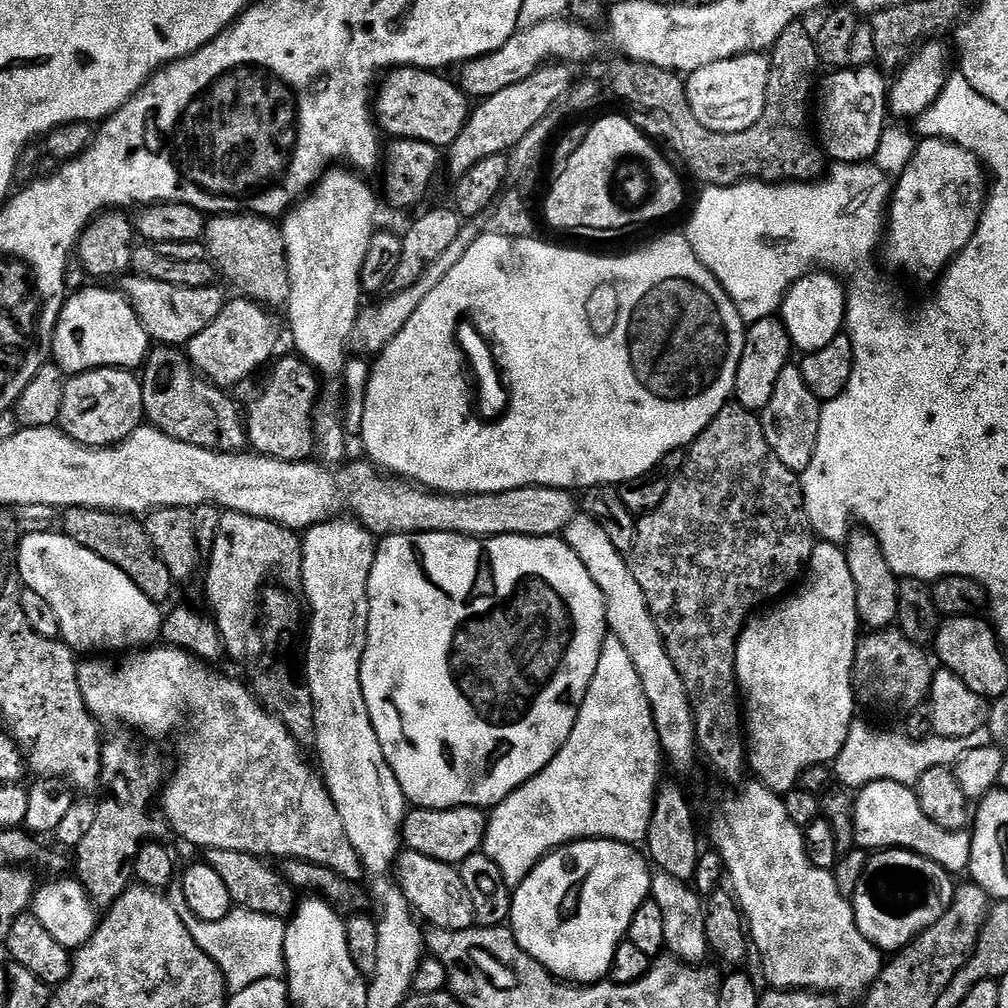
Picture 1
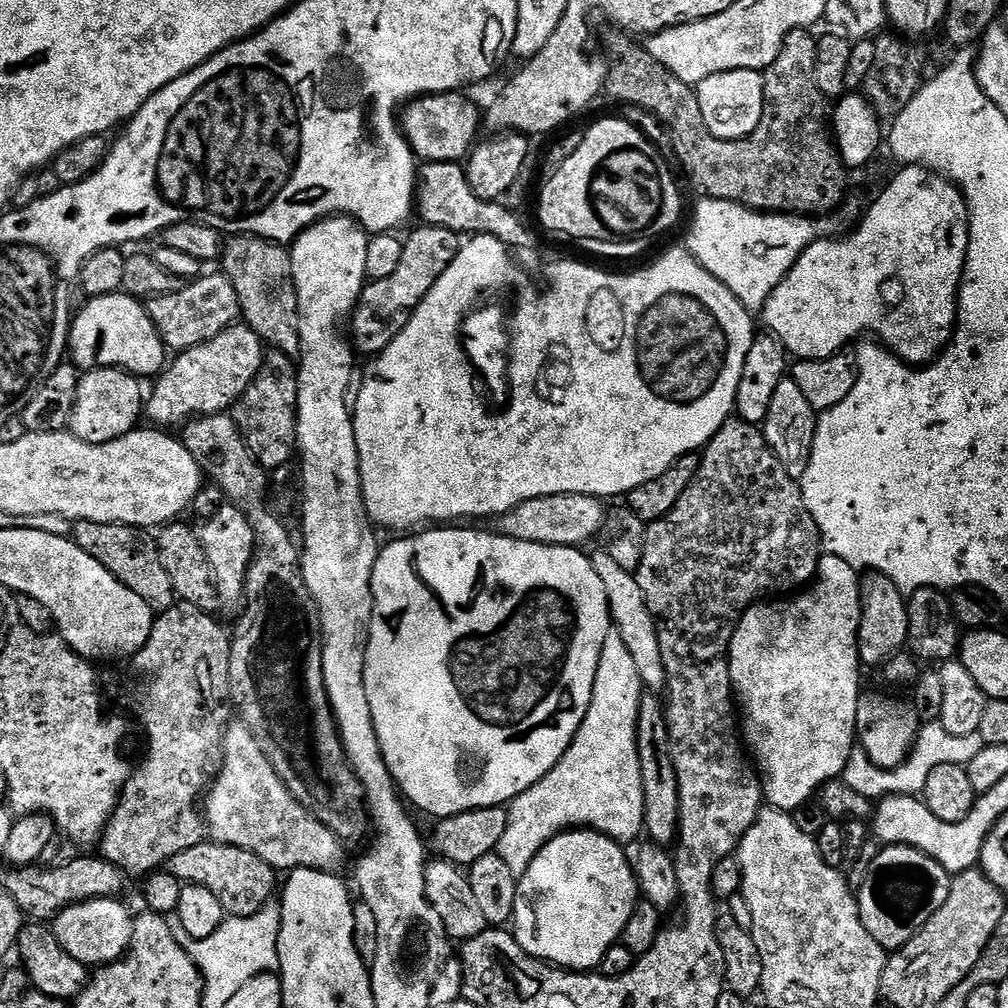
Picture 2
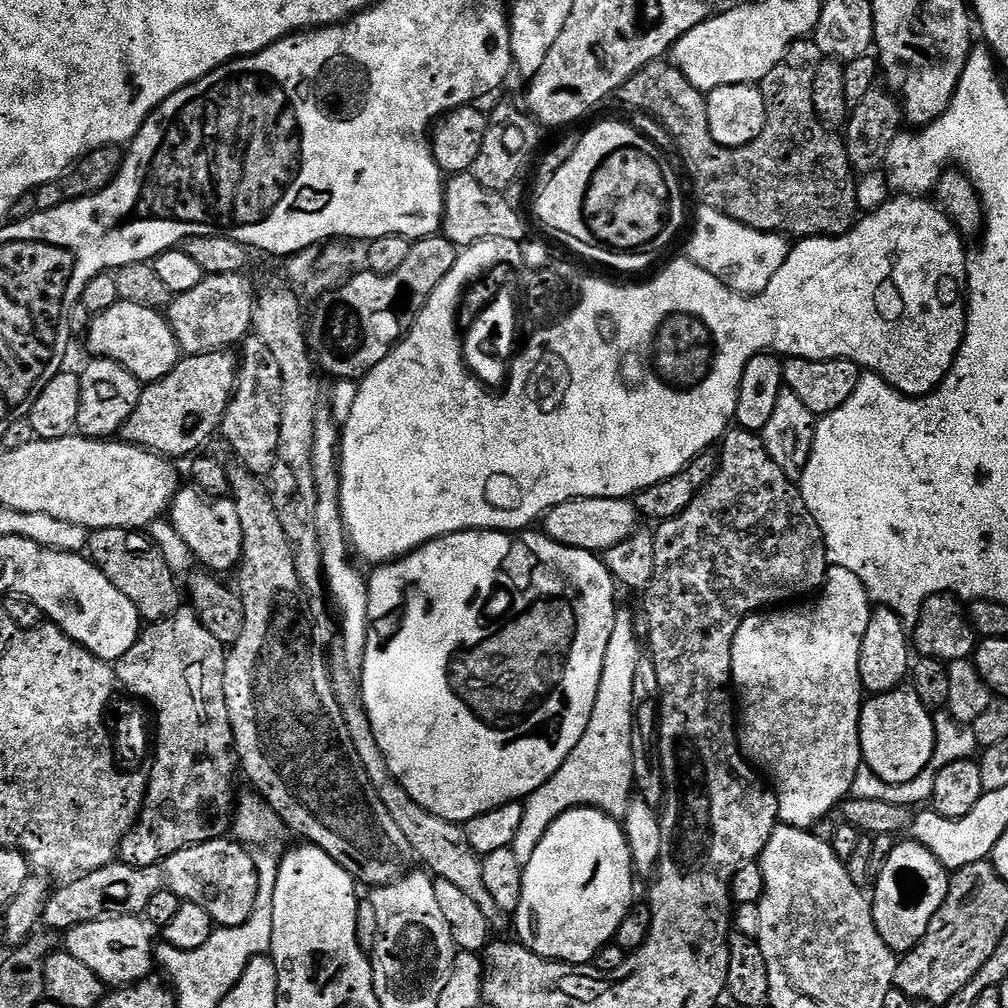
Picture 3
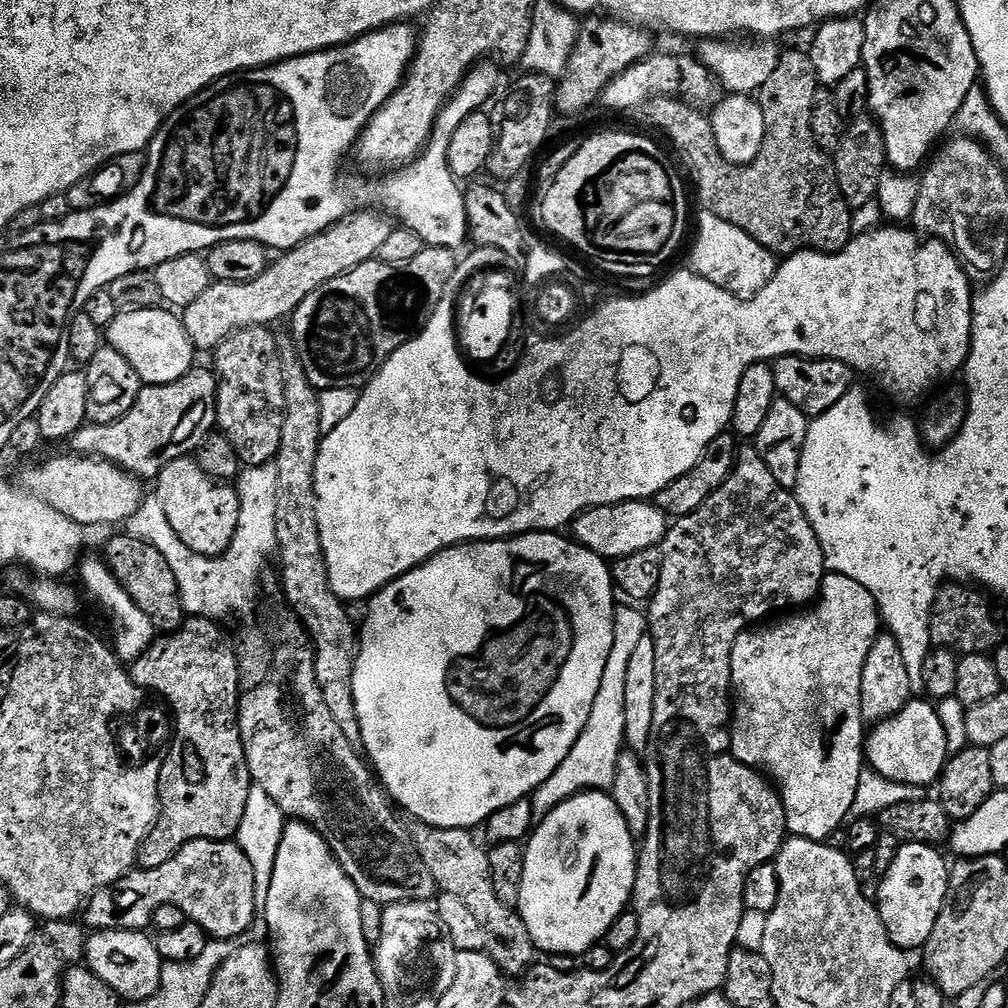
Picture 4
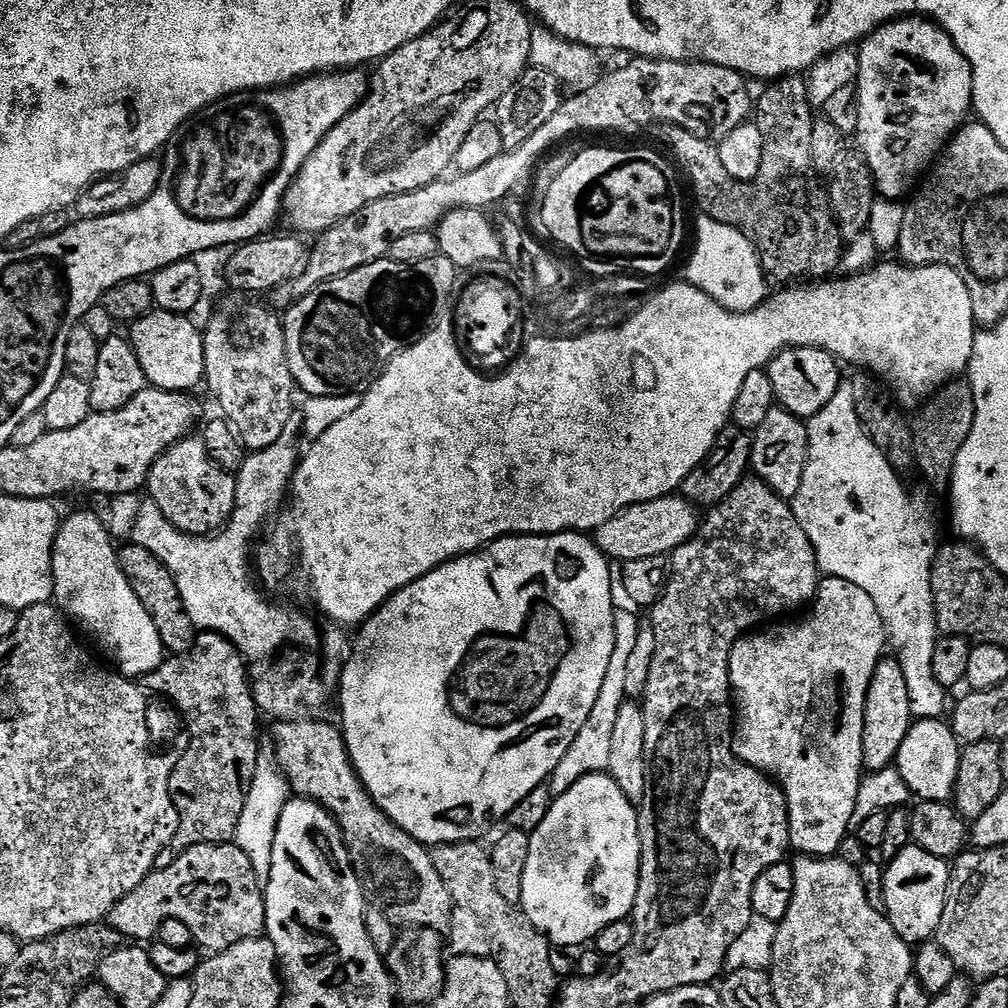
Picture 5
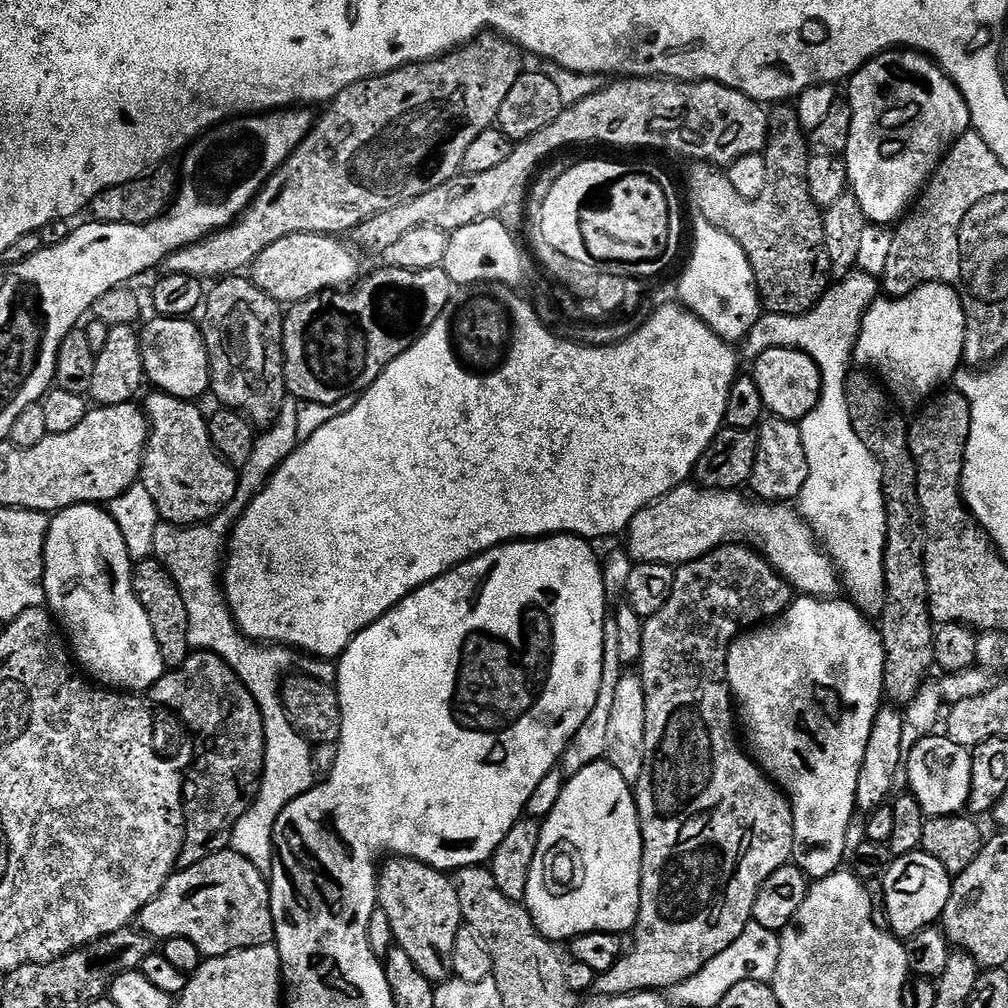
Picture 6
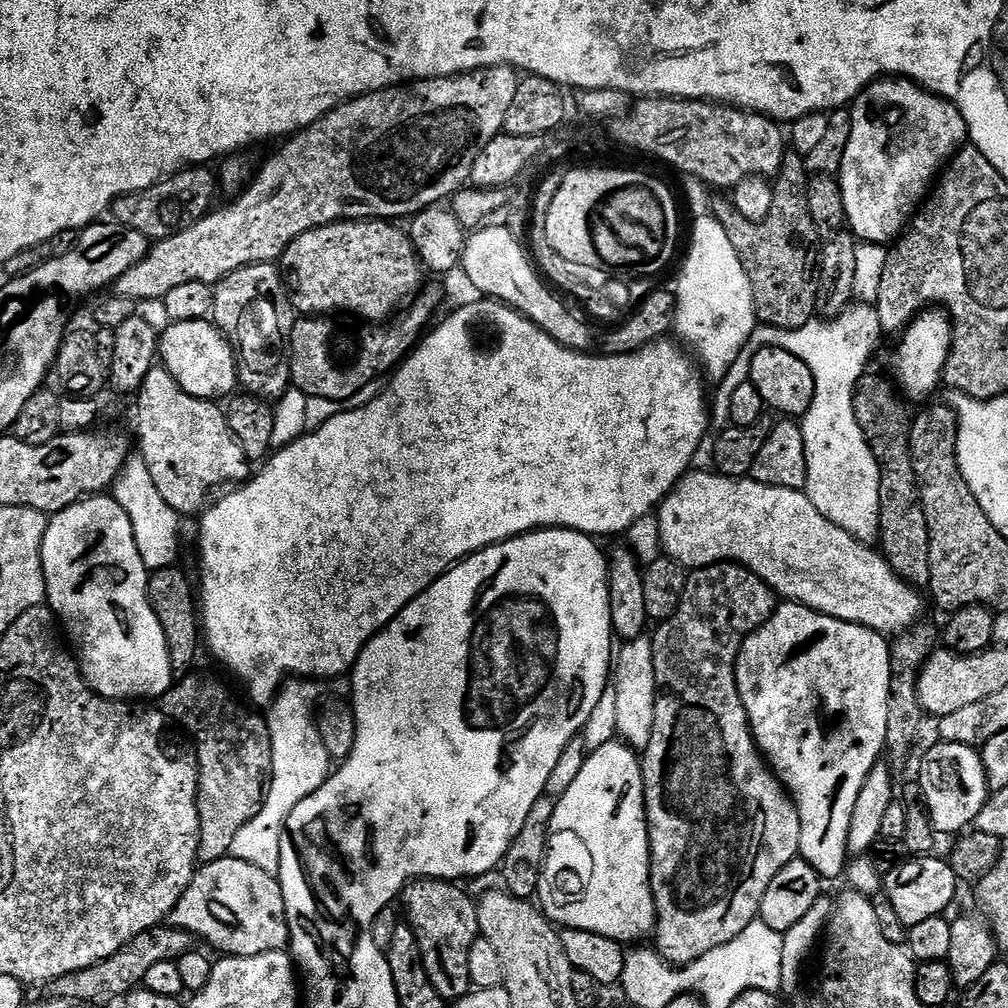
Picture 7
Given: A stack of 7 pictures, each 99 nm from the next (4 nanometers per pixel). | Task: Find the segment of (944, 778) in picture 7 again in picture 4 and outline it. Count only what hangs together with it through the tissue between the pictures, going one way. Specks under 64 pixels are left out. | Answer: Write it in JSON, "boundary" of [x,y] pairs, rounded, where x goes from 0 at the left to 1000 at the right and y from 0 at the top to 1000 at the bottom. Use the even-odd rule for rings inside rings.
{"boundary":[[[907,692],[883,713],[868,719],[862,726],[859,748],[862,761],[873,770],[892,778],[918,781],[932,773],[942,749],[938,721],[930,701],[915,692]]]}

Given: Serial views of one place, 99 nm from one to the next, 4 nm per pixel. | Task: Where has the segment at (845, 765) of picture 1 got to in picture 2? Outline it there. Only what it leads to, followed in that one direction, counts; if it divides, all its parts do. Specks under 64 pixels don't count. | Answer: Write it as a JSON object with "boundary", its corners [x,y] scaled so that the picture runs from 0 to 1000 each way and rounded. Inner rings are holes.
{"boundary":[[[931,716],[918,718],[912,723],[909,737],[905,741],[900,754],[892,762],[875,763],[864,755],[857,745],[846,745],[844,752],[837,761],[836,773],[839,780],[851,784],[851,788],[859,788],[859,792],[872,795],[878,790],[909,790],[916,787],[919,780],[919,772],[930,760],[939,758],[960,759],[970,749],[970,744],[976,742],[974,728],[938,728],[938,720]]]}

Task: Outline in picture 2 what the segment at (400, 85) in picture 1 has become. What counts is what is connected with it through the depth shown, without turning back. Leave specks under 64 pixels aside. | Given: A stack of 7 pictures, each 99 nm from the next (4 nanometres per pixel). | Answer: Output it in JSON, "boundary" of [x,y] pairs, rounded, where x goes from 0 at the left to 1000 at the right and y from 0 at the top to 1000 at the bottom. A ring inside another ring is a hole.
{"boundary":[[[455,90],[415,95],[400,108],[395,122],[414,160],[456,161],[468,150],[477,134],[476,127],[478,131],[478,107],[460,94],[464,93]]]}

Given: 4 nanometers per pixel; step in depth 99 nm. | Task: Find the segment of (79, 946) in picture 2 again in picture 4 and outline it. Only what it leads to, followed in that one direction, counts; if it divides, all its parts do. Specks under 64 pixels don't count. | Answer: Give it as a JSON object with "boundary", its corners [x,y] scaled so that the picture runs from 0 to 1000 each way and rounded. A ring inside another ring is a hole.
{"boundary":[[[120,921],[91,925],[87,937],[83,939],[85,959],[97,966],[97,970],[101,970],[101,974],[105,974],[109,982],[116,984],[120,993],[144,992],[159,981],[161,953],[155,941],[154,932],[150,928],[146,929],[147,927],[143,923],[130,925]]]}

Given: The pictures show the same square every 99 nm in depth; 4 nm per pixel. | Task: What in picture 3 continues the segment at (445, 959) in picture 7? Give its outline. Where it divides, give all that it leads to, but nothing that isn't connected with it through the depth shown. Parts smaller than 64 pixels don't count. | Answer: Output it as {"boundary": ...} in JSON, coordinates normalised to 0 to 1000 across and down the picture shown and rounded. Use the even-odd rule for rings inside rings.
{"boundary":[[[241,462],[227,463],[226,473],[230,483],[228,494],[234,499],[236,506],[236,518],[240,518],[240,554],[236,561],[238,567],[238,581],[236,588],[243,602],[243,617],[239,632],[228,640],[222,653],[222,672],[220,682],[224,685],[224,704],[228,704],[228,720],[230,721],[230,737],[234,743],[234,753],[237,761],[246,769],[246,774],[251,778],[253,785],[261,790],[270,803],[278,809],[285,822],[295,825],[307,837],[314,837],[337,861],[338,866],[350,869],[353,873],[358,873],[364,879],[380,879],[390,877],[410,860],[411,850],[407,835],[395,823],[395,818],[391,816],[391,812],[387,812],[383,800],[379,800],[375,788],[371,788],[371,780],[367,780],[367,772],[363,772],[363,764],[355,752],[355,744],[351,744],[351,736],[347,736],[347,724],[343,724],[343,712],[339,712],[339,704],[333,695],[331,681],[329,680],[329,669],[327,657],[323,652],[323,641],[315,637],[315,632],[312,630],[314,608],[310,607],[311,596],[305,587],[302,586],[300,573],[296,573],[296,565],[292,563],[292,546],[288,546],[288,537],[284,535],[284,526],[280,526],[280,517],[276,515],[276,506],[272,504],[270,490],[267,481],[259,473],[247,468]]]}

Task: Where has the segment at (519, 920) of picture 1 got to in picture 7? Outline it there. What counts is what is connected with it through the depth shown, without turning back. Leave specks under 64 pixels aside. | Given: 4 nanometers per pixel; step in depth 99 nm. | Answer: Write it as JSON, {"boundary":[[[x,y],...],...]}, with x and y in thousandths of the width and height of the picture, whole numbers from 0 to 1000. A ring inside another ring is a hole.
{"boundary":[[[614,733],[583,746],[577,768],[569,772],[567,785],[559,790],[558,800],[550,804],[550,810],[550,820],[544,831],[545,846],[536,866],[534,882],[534,897],[540,908],[557,922],[585,923],[606,933],[614,933],[620,938],[638,934],[635,933],[638,929],[646,930],[651,919],[651,900],[647,886],[647,852],[643,838],[643,809],[639,803],[636,751]]]}

